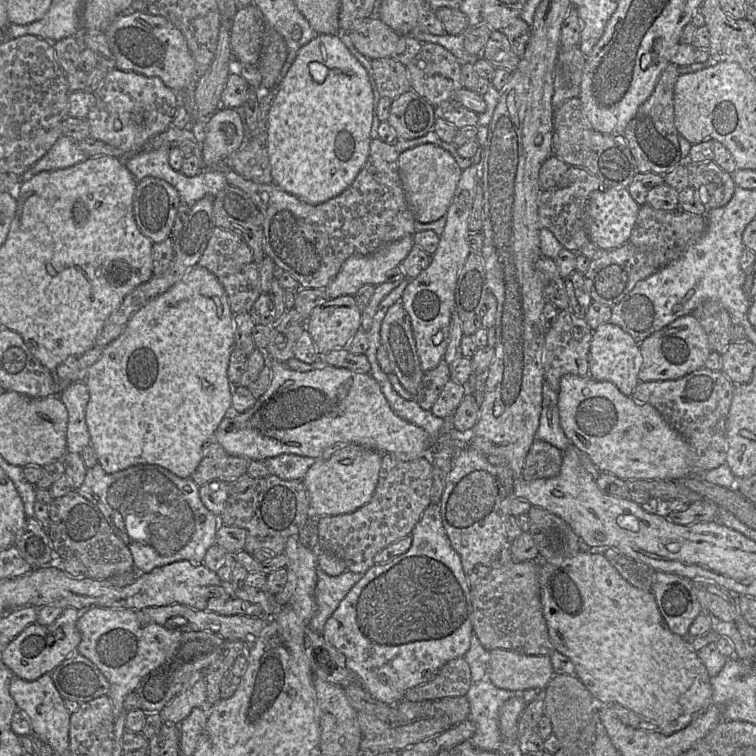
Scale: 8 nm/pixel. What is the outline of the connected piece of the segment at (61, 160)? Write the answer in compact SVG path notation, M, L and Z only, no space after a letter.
M62 135L53 147L28 170L27 177L41 172L70 168L87 160L88 156L79 148L77 142L79 141Z

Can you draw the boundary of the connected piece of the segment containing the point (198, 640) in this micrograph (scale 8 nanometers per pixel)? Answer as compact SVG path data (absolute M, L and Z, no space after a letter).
M207 631L183 632L179 642L165 662L143 677L133 690L139 698L139 709L145 713L159 712L178 694L205 677L207 669L218 657L225 640Z

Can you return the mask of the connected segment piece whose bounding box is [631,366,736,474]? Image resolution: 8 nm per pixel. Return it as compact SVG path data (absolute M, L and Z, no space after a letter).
M703 366L676 380L640 381L631 397L638 403L651 404L666 422L685 439L689 446L689 465L694 473L704 474L726 462L726 422L735 386L722 370L711 370Z

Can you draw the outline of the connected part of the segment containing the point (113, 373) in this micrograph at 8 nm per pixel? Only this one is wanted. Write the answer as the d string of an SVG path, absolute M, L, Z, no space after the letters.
M196 265L168 291L153 298L134 313L120 336L104 347L102 355L89 369L83 382L89 392L85 419L90 444L95 450L98 463L107 474L139 464L152 464L165 468L180 478L191 477L202 459L204 445L214 435L222 420L225 417L240 414L232 409L231 383L228 378L230 355L235 346L234 315L230 309L227 294L218 278L206 268Z

